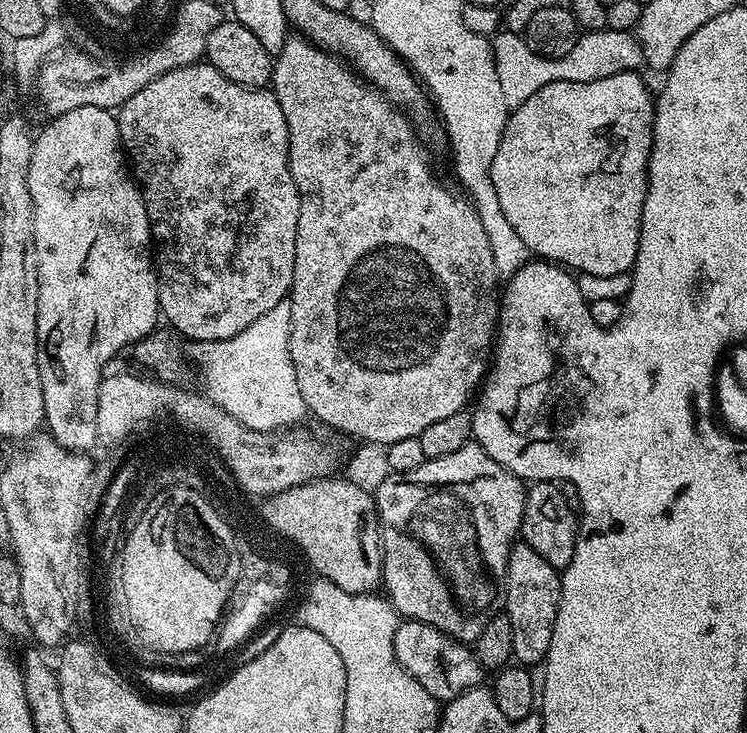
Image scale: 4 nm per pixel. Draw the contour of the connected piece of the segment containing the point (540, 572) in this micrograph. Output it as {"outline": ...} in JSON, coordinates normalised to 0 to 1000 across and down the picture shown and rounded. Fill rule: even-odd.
{"outline":[[[700,739],[685,744],[675,784],[672,824],[683,843],[683,854],[688,858],[685,894],[692,907],[722,907],[734,894],[750,825],[750,789],[747,776],[736,772],[736,767],[731,767],[731,761],[720,756],[720,750]]]}

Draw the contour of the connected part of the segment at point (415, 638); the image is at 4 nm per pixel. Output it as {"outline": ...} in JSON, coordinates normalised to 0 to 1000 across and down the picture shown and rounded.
{"outline":[[[537,844],[533,859],[527,859],[527,892],[535,907],[586,956],[602,956],[644,932],[645,913],[636,888],[625,877],[586,861],[580,851]]]}

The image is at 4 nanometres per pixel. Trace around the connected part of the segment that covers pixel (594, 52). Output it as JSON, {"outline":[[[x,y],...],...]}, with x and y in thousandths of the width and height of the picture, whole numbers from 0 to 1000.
{"outline":[[[809,38],[803,44],[782,44],[774,52],[768,68],[752,79],[722,76],[701,55],[700,48],[671,42],[661,55],[667,112],[681,149],[692,147],[710,128],[720,128],[726,117],[736,112],[795,112],[801,106],[817,106],[817,101],[850,98],[863,91],[857,56],[845,42]]]}

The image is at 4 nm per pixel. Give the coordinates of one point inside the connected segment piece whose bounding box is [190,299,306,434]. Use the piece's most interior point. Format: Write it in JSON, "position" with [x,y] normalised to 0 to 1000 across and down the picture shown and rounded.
{"position":[336,513]}

